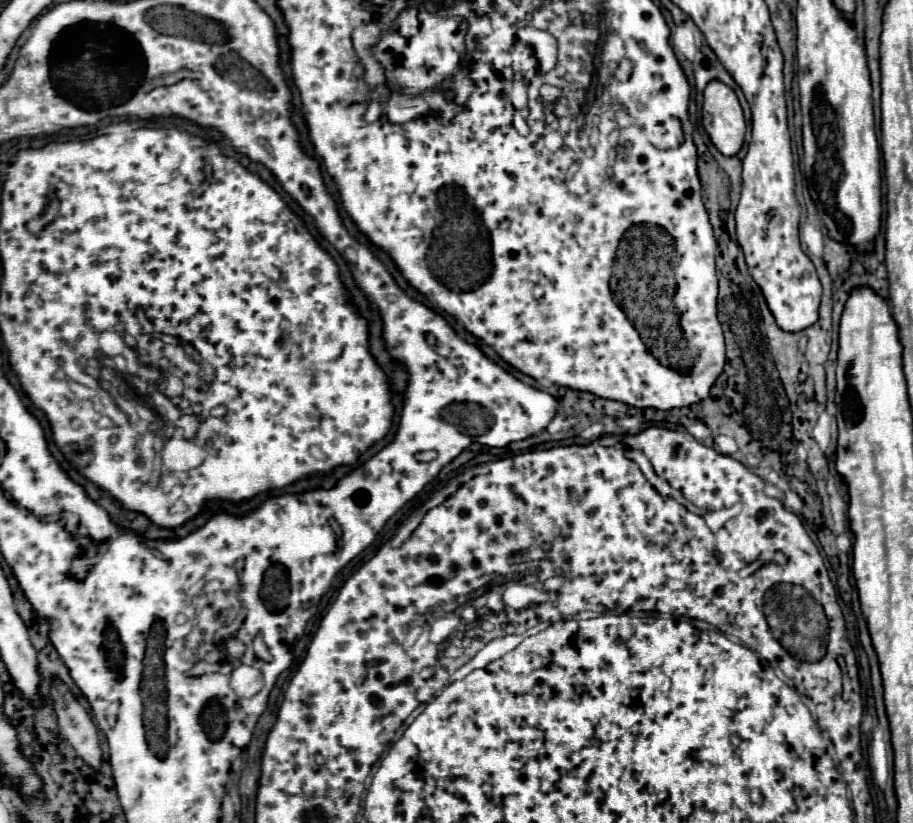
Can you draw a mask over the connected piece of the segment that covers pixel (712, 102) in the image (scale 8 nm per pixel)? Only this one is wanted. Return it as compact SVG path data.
M709 82L703 100L703 126L723 156L735 156L743 146L745 118L735 92L723 82Z

